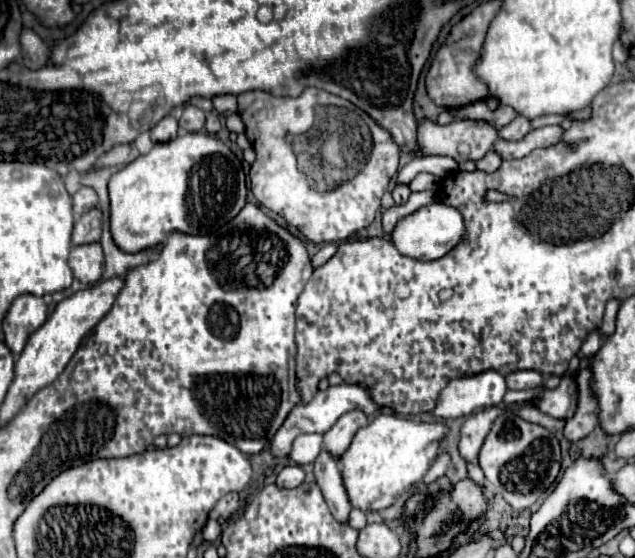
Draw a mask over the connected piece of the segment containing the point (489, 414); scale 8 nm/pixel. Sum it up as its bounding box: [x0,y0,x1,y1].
[458,407,506,463]

